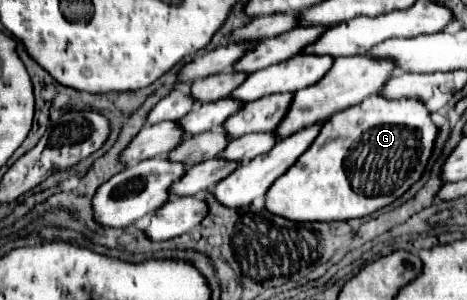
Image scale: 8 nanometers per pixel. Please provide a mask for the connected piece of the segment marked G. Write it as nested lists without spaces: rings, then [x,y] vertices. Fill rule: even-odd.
[[[378,93],[370,95],[322,125],[314,143],[268,189],[264,207],[290,221],[344,221],[370,215],[420,179],[436,133],[428,109],[418,99],[386,101]]]

